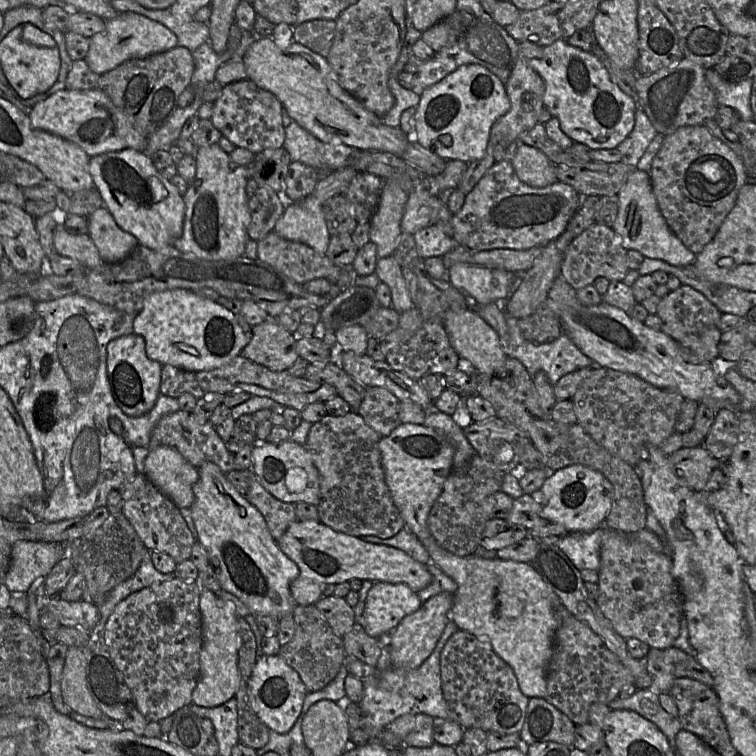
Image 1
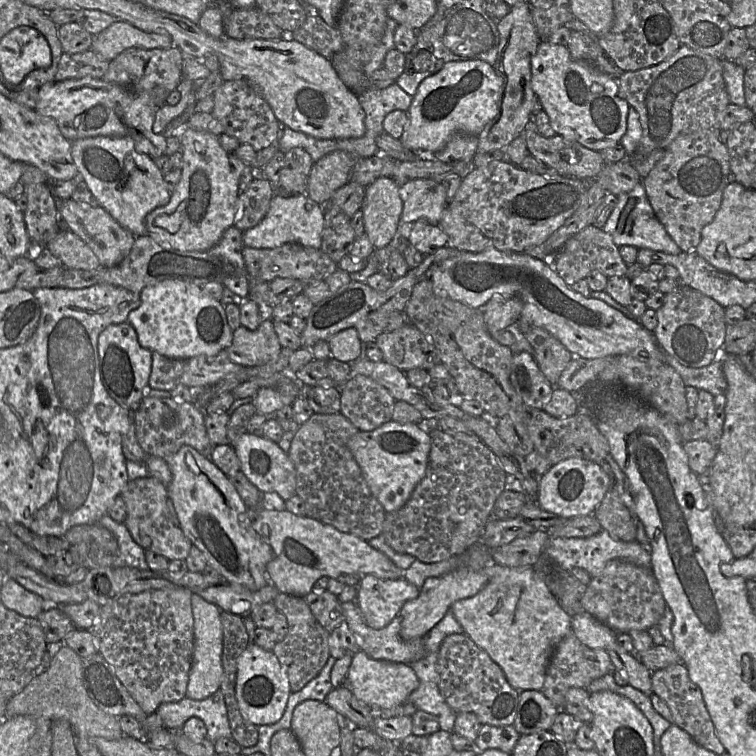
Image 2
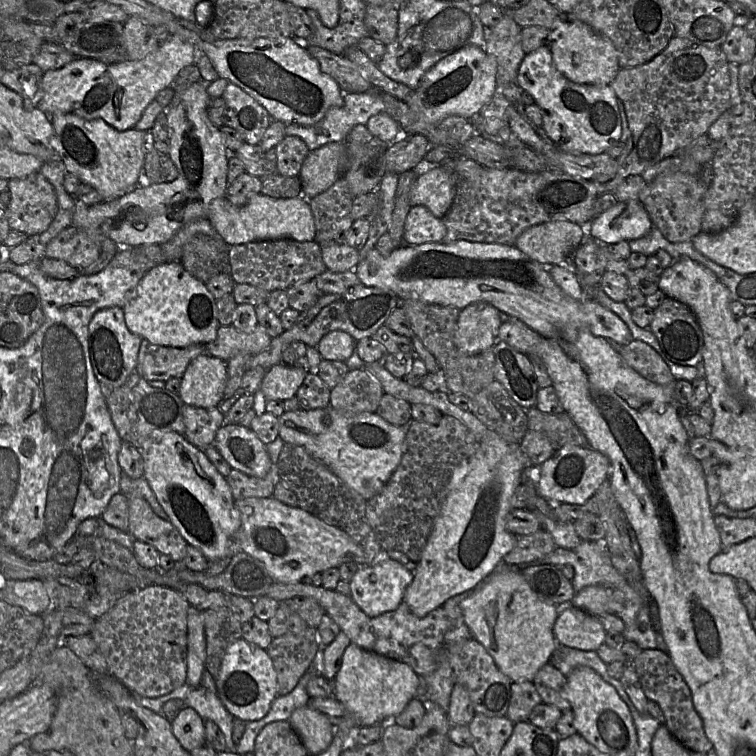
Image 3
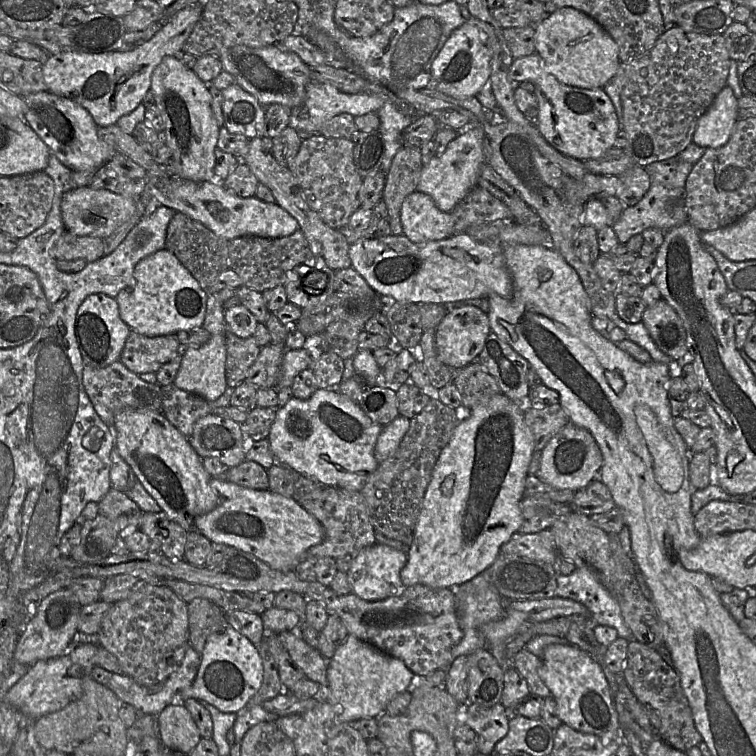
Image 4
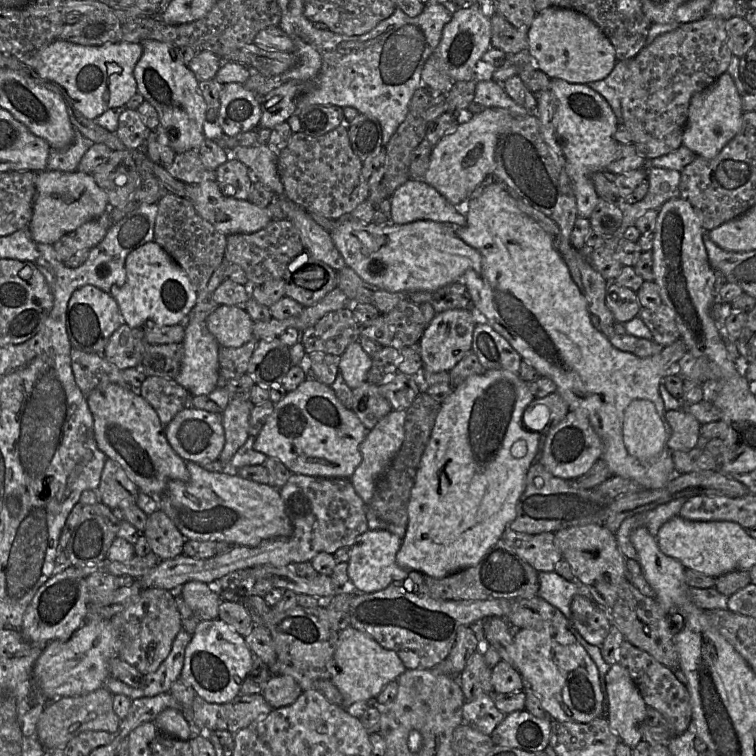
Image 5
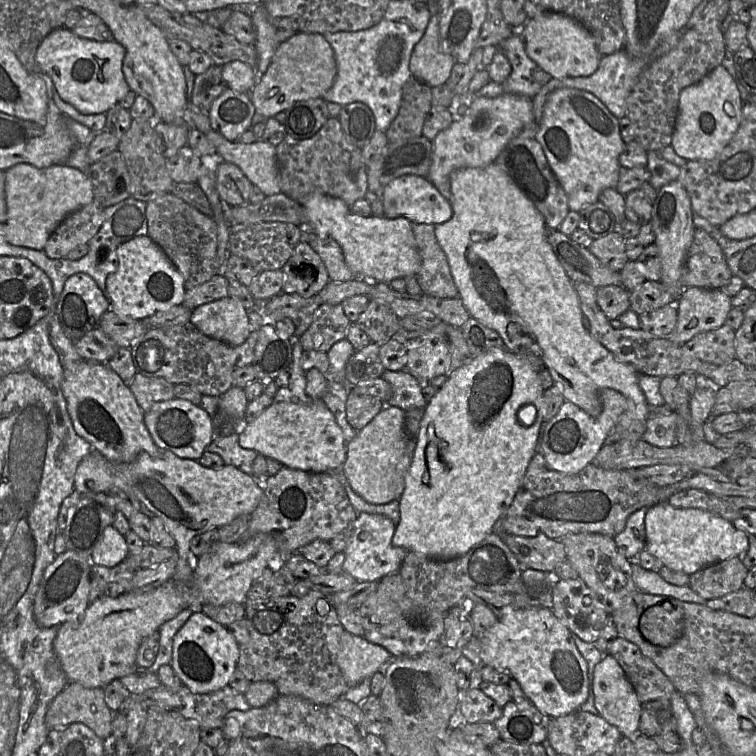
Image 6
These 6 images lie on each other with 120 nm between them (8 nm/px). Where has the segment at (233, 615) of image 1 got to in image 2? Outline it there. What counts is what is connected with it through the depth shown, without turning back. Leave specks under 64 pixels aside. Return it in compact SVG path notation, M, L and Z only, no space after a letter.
M192 594L191 608L194 620L194 650L186 696L193 700L203 700L220 689L224 673L222 666L223 629L220 618L221 609L198 594Z

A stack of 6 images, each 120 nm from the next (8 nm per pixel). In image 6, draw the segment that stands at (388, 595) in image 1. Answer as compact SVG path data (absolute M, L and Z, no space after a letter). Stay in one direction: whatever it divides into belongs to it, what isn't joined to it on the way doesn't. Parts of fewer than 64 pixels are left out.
M367 512L358 513L356 519L350 524L343 571L353 576L358 582L381 580L385 576L397 573L407 550L393 545L395 529L396 525L388 517Z

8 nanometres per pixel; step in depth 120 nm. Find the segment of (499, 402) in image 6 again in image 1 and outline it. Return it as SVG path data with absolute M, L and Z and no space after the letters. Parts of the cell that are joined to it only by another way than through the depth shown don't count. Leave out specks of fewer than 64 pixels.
M441 592L402 619L391 633L390 660L393 667L415 669L431 655L449 621L449 610L453 603L454 594Z

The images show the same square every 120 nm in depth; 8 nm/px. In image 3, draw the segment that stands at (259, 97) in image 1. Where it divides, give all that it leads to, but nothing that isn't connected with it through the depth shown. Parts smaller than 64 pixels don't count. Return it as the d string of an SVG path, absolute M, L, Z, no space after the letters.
M228 82L222 97L225 107L223 125L236 130L244 142L257 145L272 118L268 111L237 85Z

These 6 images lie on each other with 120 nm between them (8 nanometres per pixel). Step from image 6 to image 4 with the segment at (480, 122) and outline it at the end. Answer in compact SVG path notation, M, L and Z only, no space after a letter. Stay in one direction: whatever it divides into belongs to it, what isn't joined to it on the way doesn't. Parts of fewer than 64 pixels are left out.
M471 125L451 140L445 151L436 154L423 167L417 190L428 194L443 212L450 212L476 186L481 167L486 163L484 133L477 125Z

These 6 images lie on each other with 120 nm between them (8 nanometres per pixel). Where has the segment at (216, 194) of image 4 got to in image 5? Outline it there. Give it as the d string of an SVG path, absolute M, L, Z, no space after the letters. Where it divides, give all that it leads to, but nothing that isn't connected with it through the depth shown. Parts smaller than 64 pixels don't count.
M216 179L204 180L199 184L187 184L186 196L183 198L190 200L197 213L226 236L236 233L257 232L273 220L266 208L256 206L249 200L238 200L225 195Z

